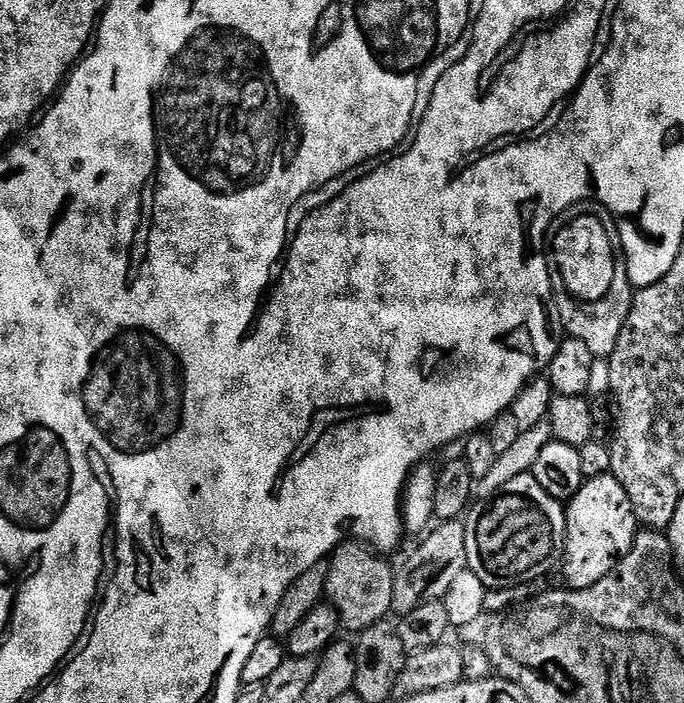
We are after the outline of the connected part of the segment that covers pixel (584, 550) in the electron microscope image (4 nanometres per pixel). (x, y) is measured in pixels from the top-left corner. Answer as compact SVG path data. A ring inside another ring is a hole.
M609 474L599 476L593 480L585 480L582 487L578 490L578 494L574 494L574 498L567 501L566 504L564 554L562 563L558 568L558 572L564 575L563 587L565 589L589 588L594 586L594 582L602 582L602 578L606 578L606 574L610 574L610 570L614 570L616 563L636 543L637 531L638 521L632 509L630 498L626 494L626 490L622 490L622 486L612 475Z

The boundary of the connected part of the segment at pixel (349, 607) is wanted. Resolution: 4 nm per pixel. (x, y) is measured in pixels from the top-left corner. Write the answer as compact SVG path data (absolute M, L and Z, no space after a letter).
M347 539L340 544L328 560L330 574L326 578L326 590L324 591L327 603L338 610L341 629L352 631L352 634L365 632L370 626L387 621L392 612L392 599L394 598L394 578L396 572L387 564L381 553L371 549L367 544L354 539Z

